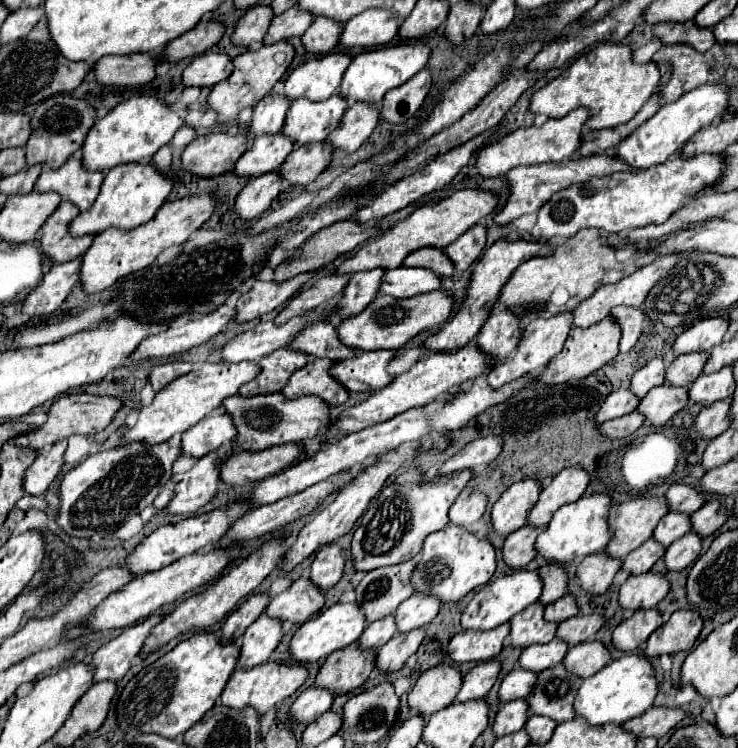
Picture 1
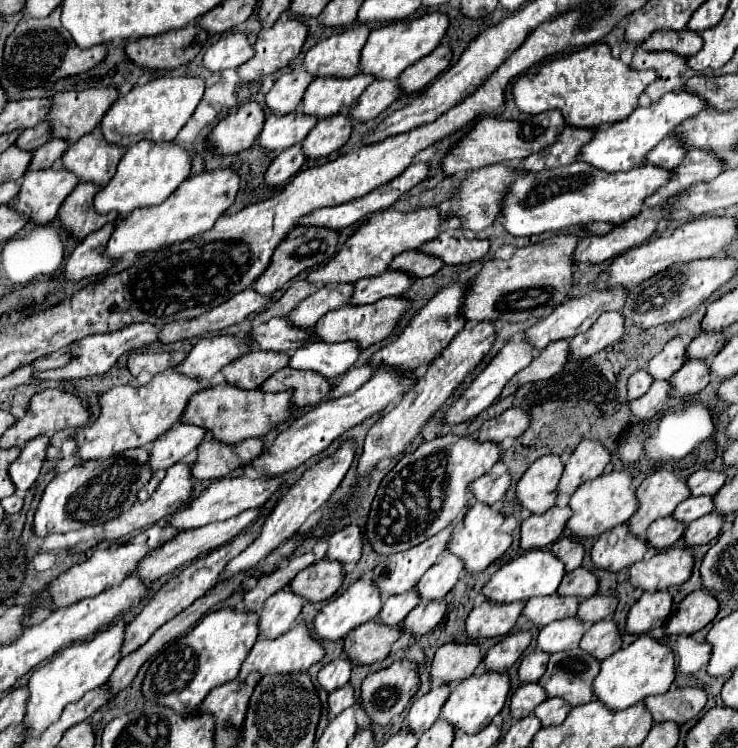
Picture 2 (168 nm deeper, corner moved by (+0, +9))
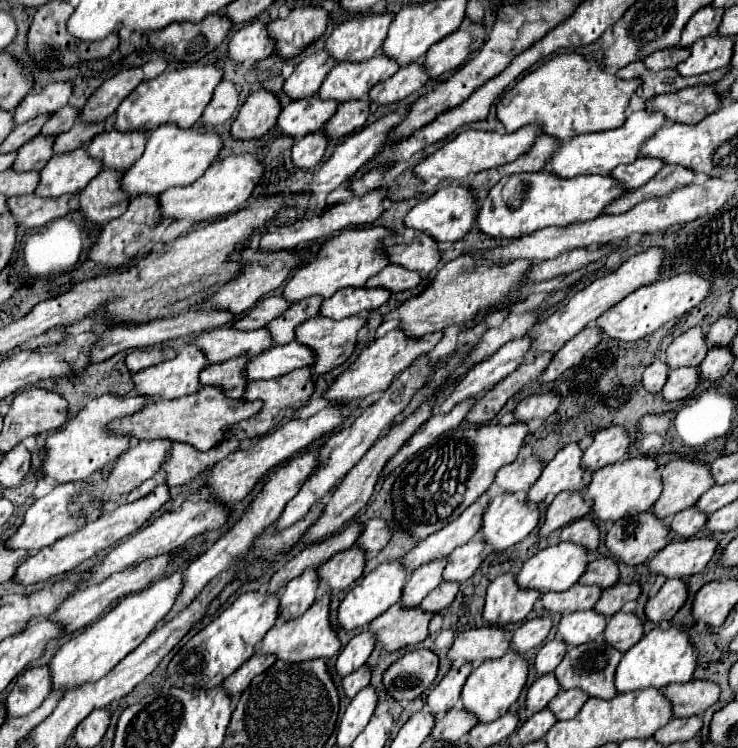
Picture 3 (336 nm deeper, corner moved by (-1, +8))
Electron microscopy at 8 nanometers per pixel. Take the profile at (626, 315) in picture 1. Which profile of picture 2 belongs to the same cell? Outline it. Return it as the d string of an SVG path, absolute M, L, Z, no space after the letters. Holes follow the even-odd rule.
M607 311L585 331L571 339L571 357L573 361L591 357L593 353L621 341L627 325L621 311Z

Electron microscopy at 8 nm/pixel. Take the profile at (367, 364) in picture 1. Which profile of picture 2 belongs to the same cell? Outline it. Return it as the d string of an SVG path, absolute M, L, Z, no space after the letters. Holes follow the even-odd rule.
M315 341L309 343L307 347L301 347L291 355L289 367L293 369L311 369L327 377L329 381L341 377L347 373L349 367L359 359L361 355L359 343L345 341L345 343L325 343L325 341Z

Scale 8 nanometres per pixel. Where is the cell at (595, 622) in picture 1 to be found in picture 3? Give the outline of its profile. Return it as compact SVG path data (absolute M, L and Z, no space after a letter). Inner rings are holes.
M614 584L612 588L606 588L600 596L600 600L596 602L596 612L600 612L602 616L610 618L612 614L616 614L628 600L636 600L642 592L640 584Z

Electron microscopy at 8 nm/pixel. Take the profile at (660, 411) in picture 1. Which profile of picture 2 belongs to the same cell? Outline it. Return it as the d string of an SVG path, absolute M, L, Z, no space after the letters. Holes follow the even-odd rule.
M685 361L667 381L671 383L671 397L695 395L709 383L709 371L703 361Z

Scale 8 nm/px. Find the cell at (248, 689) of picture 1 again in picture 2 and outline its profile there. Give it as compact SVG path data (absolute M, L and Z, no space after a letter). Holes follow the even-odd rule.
M295 625L293 629L289 629L285 635L281 635L279 639L257 639L257 643L253 645L253 649L249 651L247 659L241 665L241 671L237 675L237 681L243 683L247 679L249 673L259 671L261 675L279 675L279 673L301 673L307 671L311 665L319 663L323 659L325 651L321 647L319 641L315 641L311 637L311 633L307 631L305 625Z

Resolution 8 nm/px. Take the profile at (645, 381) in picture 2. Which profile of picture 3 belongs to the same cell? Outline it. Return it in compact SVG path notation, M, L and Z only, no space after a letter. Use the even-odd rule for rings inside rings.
M656 360L654 364L650 364L644 370L644 378L642 378L644 388L648 388L648 392L660 392L668 380L668 372L670 372L670 368L666 362Z

